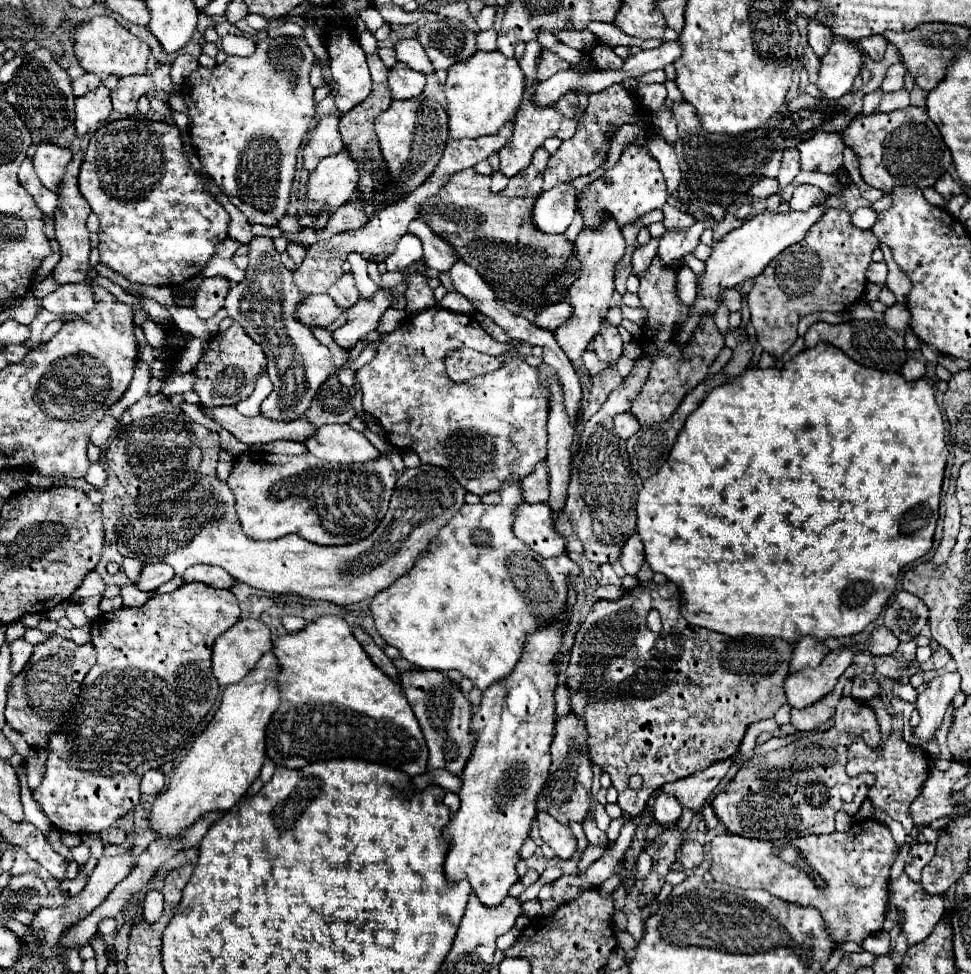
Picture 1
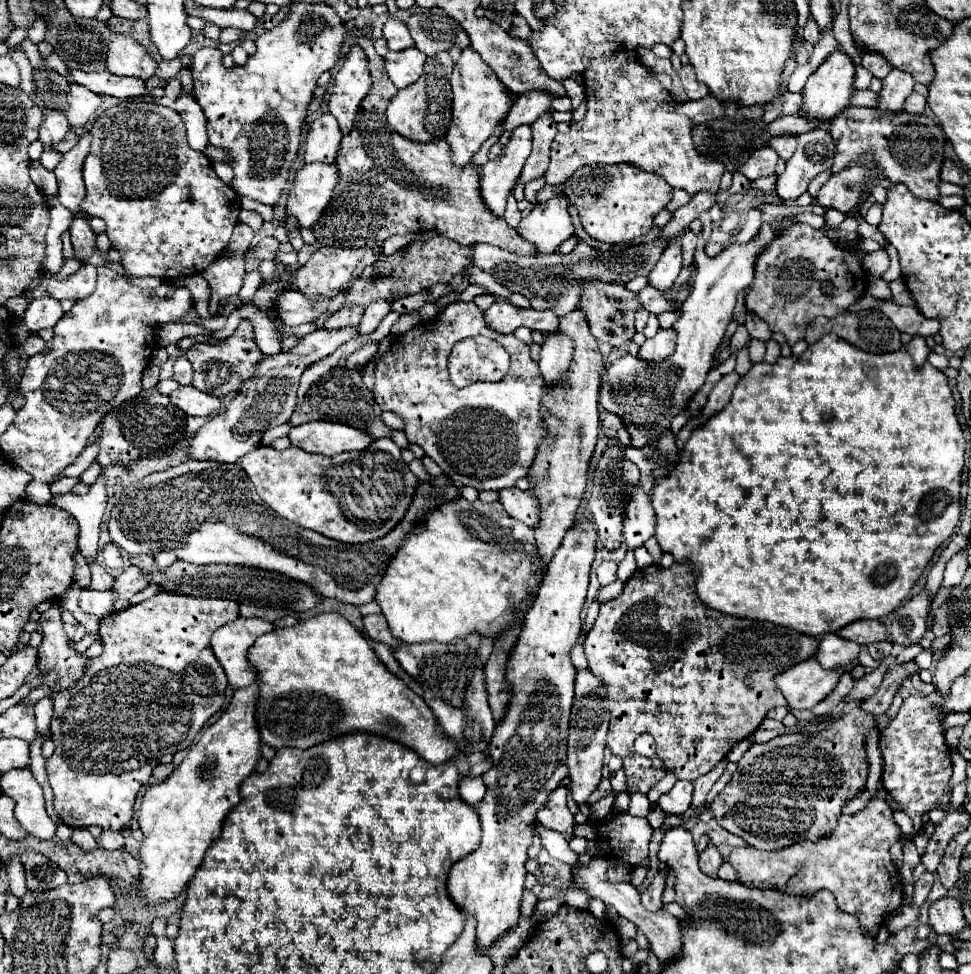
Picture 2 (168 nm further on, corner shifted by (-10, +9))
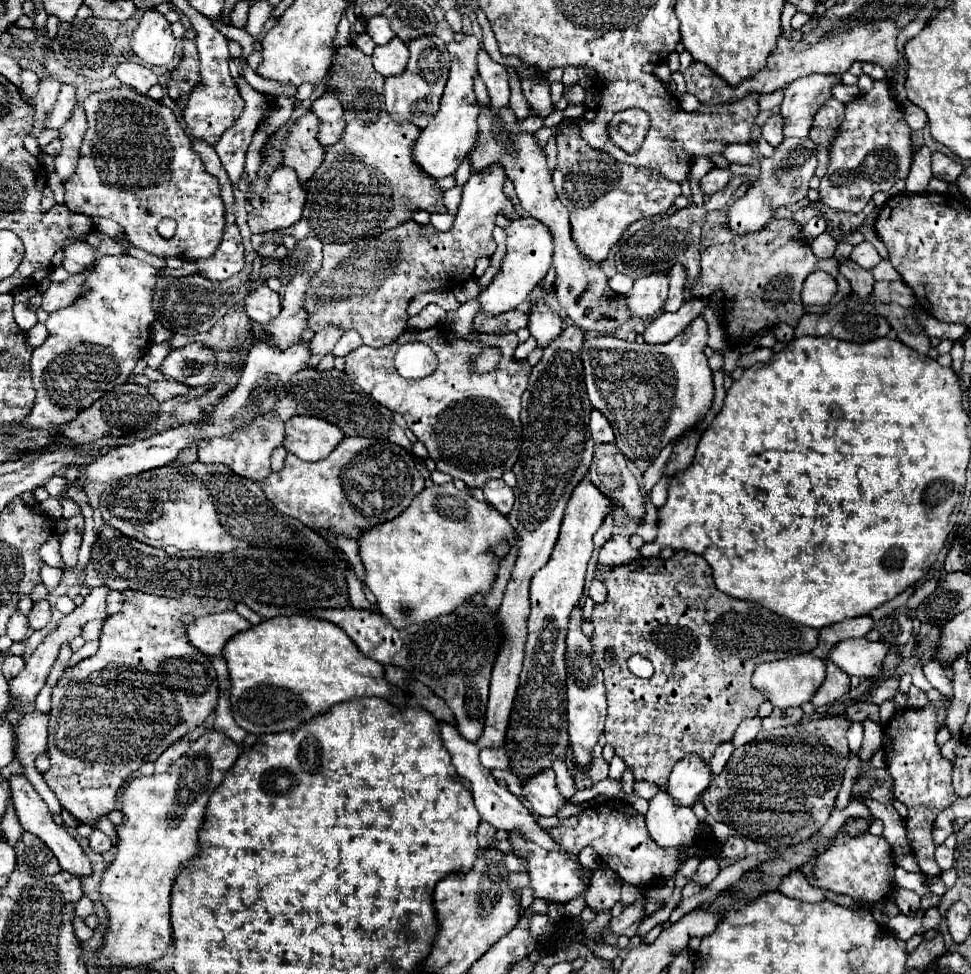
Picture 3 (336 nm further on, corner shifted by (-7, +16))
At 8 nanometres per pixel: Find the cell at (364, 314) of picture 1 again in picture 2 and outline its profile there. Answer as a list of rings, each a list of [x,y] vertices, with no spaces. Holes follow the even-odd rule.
[[[343,327],[341,331],[329,331],[329,329],[317,329],[315,333],[305,335],[297,347],[293,347],[287,353],[279,353],[275,357],[265,357],[259,363],[259,369],[251,381],[245,381],[241,387],[241,393],[227,405],[227,409],[219,415],[215,415],[211,421],[207,421],[199,433],[191,439],[189,455],[199,461],[219,461],[219,463],[237,463],[243,455],[253,451],[253,447],[259,447],[261,435],[285,423],[293,409],[297,399],[297,387],[301,373],[315,361],[331,355],[339,345],[355,339],[359,335],[357,327]]]

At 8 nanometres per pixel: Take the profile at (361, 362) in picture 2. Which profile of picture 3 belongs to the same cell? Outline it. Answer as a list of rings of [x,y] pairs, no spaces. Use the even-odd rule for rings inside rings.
[[[494,166],[488,174],[472,174],[466,186],[462,188],[462,204],[454,218],[454,224],[446,232],[438,232],[432,224],[418,224],[414,220],[406,220],[400,226],[382,232],[380,236],[372,236],[360,242],[348,244],[324,244],[324,262],[316,278],[310,280],[310,292],[306,292],[306,312],[308,326],[306,330],[320,332],[326,326],[338,326],[344,332],[356,330],[364,344],[372,348],[380,348],[392,344],[406,328],[408,304],[414,296],[432,290],[452,290],[474,276],[474,262],[480,256],[492,256],[496,250],[496,242],[492,238],[494,222],[500,208],[512,210],[512,204],[502,192],[502,184],[506,182],[506,174],[500,166]]]

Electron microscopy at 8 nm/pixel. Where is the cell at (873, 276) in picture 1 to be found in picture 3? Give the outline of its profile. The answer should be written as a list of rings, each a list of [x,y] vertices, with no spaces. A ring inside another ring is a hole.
[[[862,242],[862,244],[858,244],[858,246],[852,250],[850,260],[856,262],[856,264],[860,264],[862,268],[870,270],[870,268],[874,268],[874,266],[880,262],[880,256],[878,256],[878,252],[874,250],[872,244]]]

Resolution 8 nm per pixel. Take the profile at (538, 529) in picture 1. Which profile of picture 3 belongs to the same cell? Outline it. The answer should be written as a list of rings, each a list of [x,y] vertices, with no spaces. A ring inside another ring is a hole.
[[[496,478],[496,480],[488,480],[484,486],[484,496],[486,496],[486,502],[490,502],[494,508],[498,508],[498,512],[504,512],[508,514],[514,506],[514,492],[510,486],[504,484],[502,478]]]

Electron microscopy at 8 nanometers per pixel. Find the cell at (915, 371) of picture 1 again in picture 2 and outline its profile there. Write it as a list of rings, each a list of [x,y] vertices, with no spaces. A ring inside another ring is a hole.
[[[913,337],[913,339],[911,339],[907,345],[905,345],[905,349],[909,351],[909,355],[913,357],[915,365],[919,365],[919,367],[921,367],[921,365],[927,361],[927,355],[931,353],[923,337]]]

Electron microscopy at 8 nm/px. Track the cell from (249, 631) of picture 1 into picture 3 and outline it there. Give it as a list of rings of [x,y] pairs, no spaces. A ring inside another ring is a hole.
[[[216,612],[198,618],[188,626],[188,640],[208,656],[222,656],[222,646],[234,634],[250,628],[250,622],[236,612]]]

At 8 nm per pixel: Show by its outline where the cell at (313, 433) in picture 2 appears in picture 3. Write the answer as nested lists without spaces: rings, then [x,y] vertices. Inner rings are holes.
[[[292,416],[284,422],[284,448],[304,462],[318,462],[326,458],[332,448],[344,438],[338,426],[320,418]]]

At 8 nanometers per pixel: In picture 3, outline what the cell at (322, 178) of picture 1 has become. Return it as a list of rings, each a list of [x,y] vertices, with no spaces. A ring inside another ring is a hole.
[[[276,168],[268,176],[266,190],[262,192],[262,208],[248,214],[252,234],[284,230],[296,224],[302,216],[306,190],[290,168]]]

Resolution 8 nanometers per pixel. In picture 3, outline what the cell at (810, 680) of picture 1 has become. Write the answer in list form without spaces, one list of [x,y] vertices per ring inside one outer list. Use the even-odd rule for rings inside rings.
[[[802,654],[802,656],[760,664],[752,674],[752,686],[760,690],[772,706],[790,708],[790,706],[802,706],[804,702],[810,702],[818,686],[824,682],[824,676],[826,676],[824,662],[814,658],[812,654]]]

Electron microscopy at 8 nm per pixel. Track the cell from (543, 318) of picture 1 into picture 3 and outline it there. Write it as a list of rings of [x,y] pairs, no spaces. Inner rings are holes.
[[[510,310],[500,316],[486,316],[482,312],[476,314],[474,326],[478,332],[486,334],[506,334],[506,332],[516,332],[520,328],[528,326],[528,316],[520,310]]]

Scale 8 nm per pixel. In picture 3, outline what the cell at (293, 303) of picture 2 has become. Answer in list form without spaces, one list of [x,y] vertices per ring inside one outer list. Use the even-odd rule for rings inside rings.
[[[266,284],[252,290],[244,300],[244,310],[250,320],[268,324],[280,312],[280,298]]]

